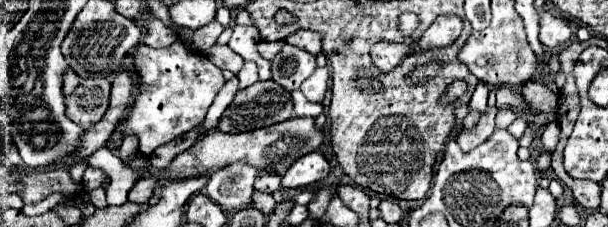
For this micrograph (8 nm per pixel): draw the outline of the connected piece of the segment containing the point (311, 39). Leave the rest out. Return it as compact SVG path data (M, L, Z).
M296 31L294 35L286 37L286 43L296 45L296 47L300 47L312 55L322 53L322 35L318 35L314 31Z

